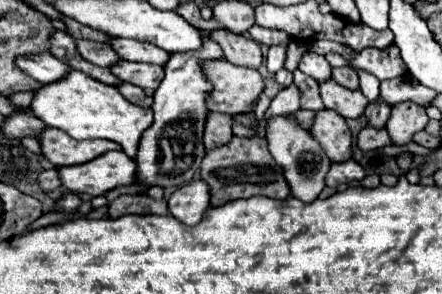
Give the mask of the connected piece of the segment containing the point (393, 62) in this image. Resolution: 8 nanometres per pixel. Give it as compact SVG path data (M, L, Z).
M322 39L322 41L314 41L310 45L310 49L316 51L316 53L336 51L342 57L346 57L352 67L360 67L364 71L370 71L380 81L406 75L406 63L402 61L402 57L400 57L400 53L398 53L398 49L394 45L390 45L384 51L380 51L380 49L364 49L360 53L354 53L352 49L348 49L344 45L338 45L338 43Z

